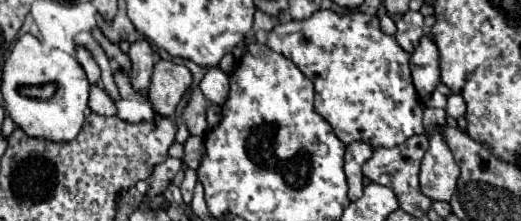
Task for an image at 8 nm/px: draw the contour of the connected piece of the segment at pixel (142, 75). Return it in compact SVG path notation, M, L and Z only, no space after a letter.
M137 40L131 44L129 50L131 62L133 62L133 70L131 70L131 84L135 90L147 92L149 88L149 80L151 80L151 72L155 66L155 54L149 46L147 40Z

